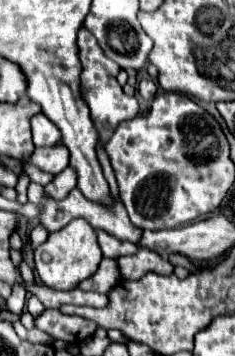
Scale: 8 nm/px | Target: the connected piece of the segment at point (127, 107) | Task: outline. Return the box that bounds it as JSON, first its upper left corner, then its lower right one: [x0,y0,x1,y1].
[78,30,138,142]

